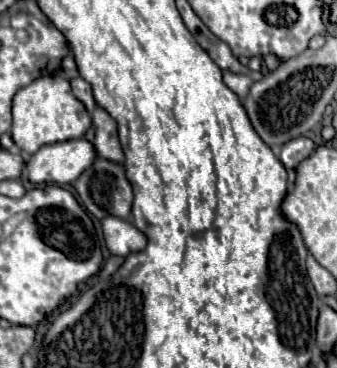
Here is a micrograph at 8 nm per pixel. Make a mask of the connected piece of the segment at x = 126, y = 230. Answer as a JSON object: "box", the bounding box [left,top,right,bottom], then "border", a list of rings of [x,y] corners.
{"box":[101,216,147,256],"border":[[[107,216],[101,222],[103,236],[109,252],[113,256],[129,256],[133,252],[141,252],[147,246],[147,238],[143,232],[139,232],[131,222]]]}

